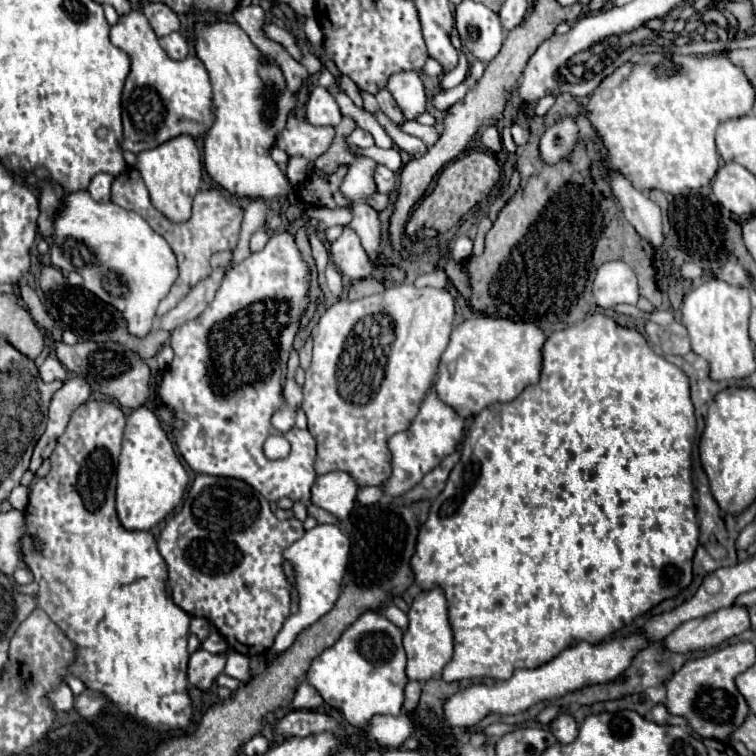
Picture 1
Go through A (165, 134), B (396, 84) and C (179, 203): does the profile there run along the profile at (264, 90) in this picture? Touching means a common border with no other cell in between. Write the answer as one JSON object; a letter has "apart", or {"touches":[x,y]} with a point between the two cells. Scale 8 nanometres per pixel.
{"A":{"touches":[211,90]},"B":"apart","C":{"touches":[202,157]}}

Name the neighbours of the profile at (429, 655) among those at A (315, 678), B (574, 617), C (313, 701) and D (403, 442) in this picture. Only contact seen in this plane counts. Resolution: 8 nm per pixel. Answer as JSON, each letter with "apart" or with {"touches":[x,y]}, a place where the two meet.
{"A":{"touches":[406,657]},"B":{"touches":[448,620]},"C":"apart","D":"apart"}

